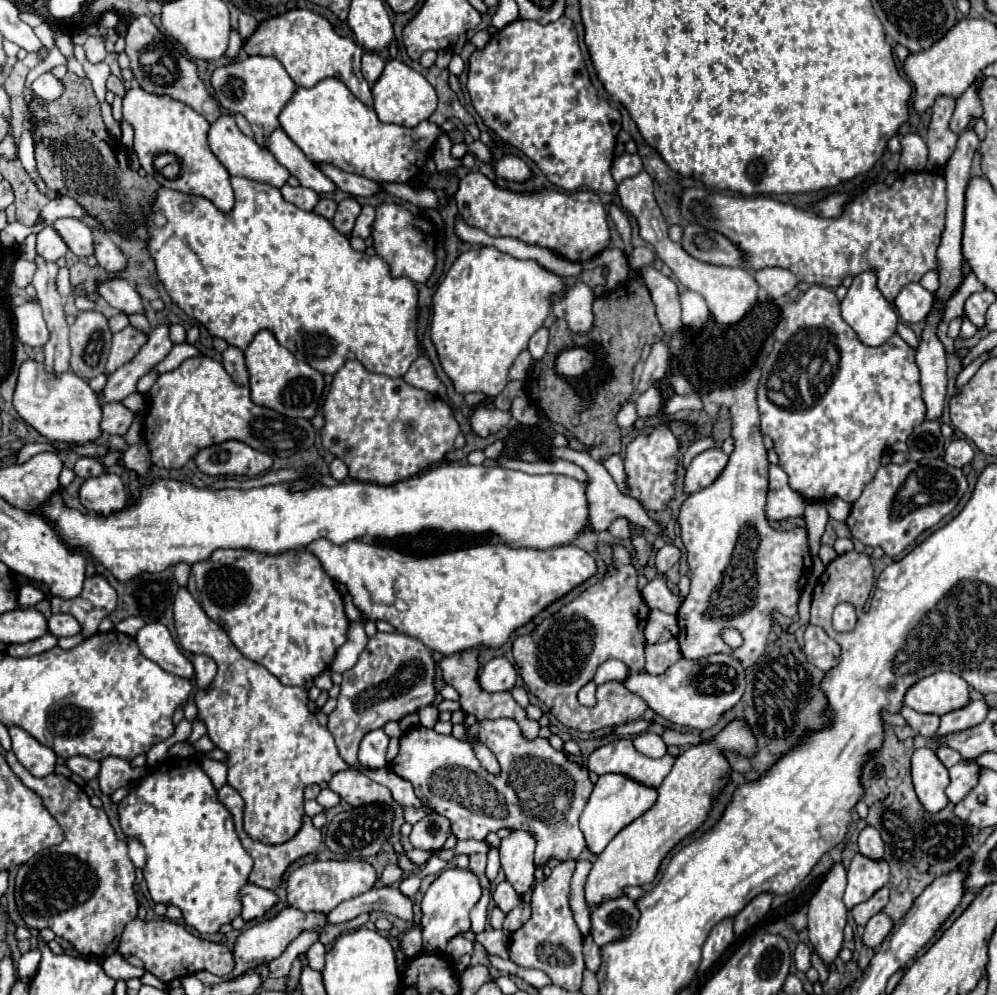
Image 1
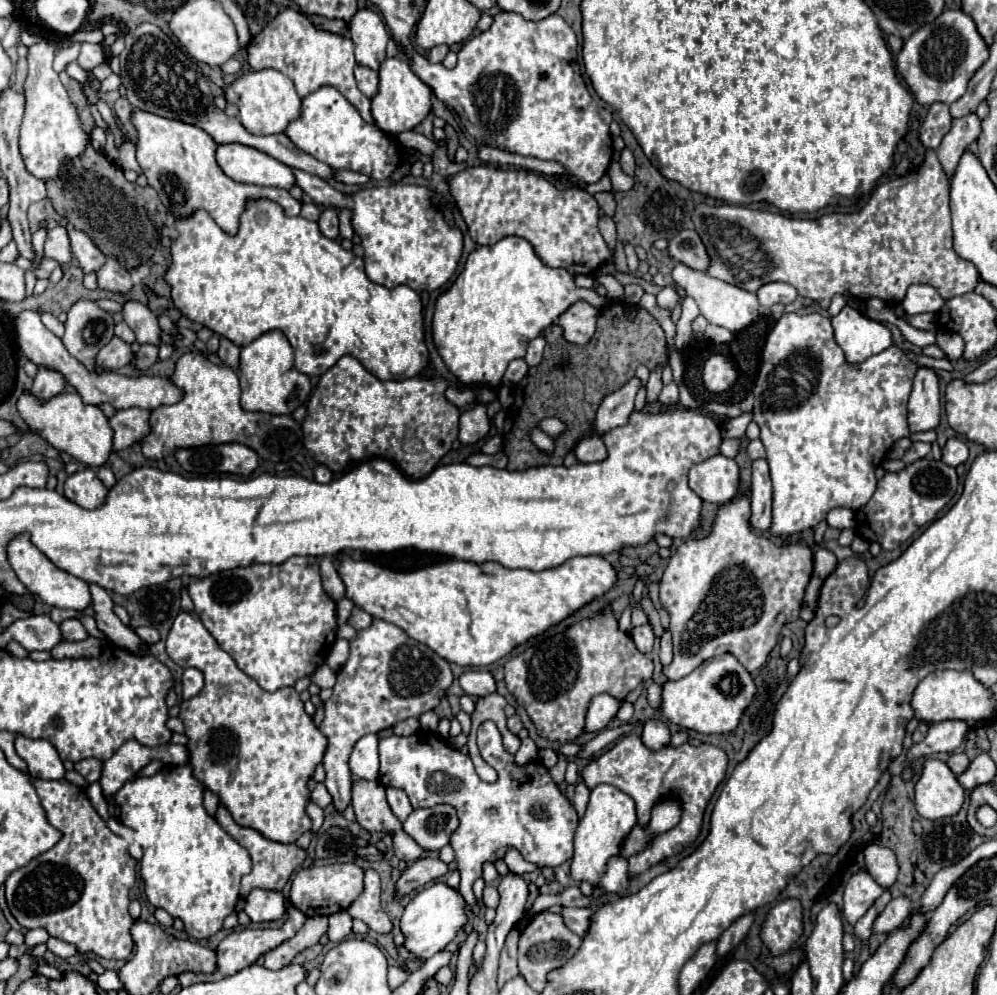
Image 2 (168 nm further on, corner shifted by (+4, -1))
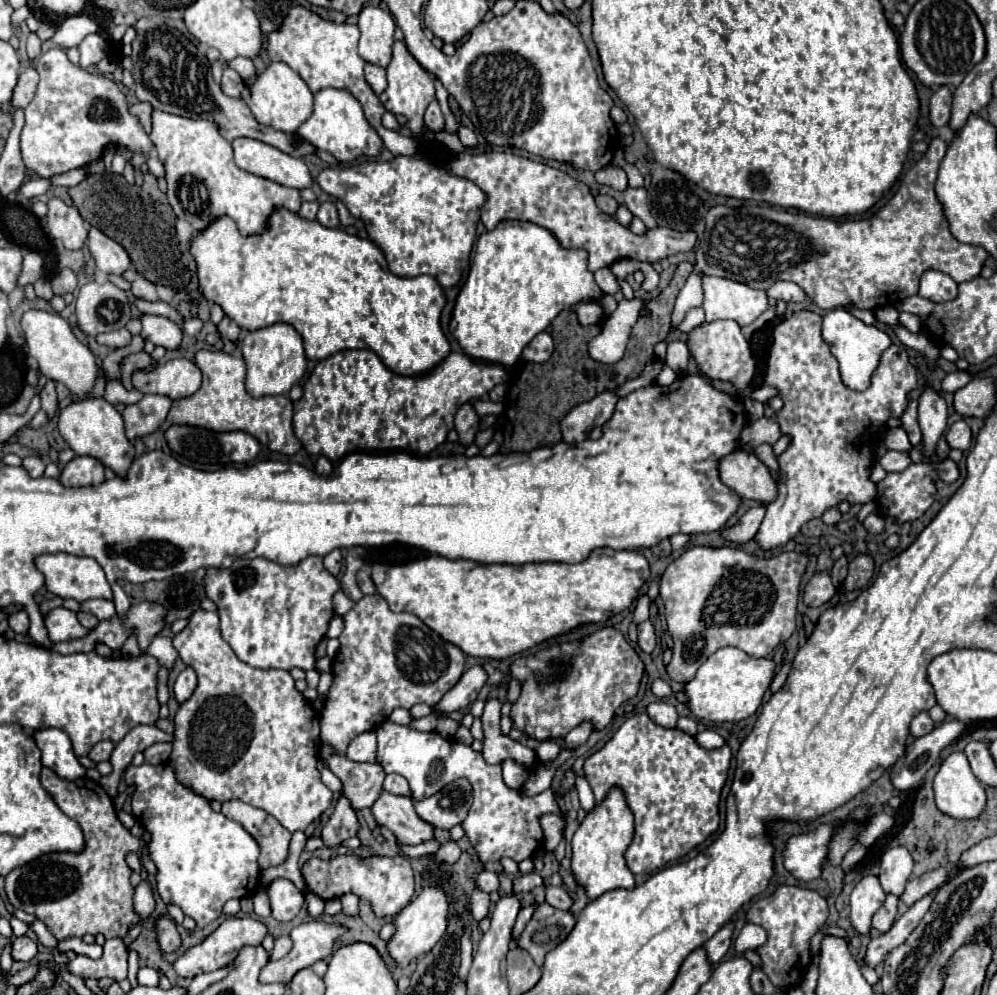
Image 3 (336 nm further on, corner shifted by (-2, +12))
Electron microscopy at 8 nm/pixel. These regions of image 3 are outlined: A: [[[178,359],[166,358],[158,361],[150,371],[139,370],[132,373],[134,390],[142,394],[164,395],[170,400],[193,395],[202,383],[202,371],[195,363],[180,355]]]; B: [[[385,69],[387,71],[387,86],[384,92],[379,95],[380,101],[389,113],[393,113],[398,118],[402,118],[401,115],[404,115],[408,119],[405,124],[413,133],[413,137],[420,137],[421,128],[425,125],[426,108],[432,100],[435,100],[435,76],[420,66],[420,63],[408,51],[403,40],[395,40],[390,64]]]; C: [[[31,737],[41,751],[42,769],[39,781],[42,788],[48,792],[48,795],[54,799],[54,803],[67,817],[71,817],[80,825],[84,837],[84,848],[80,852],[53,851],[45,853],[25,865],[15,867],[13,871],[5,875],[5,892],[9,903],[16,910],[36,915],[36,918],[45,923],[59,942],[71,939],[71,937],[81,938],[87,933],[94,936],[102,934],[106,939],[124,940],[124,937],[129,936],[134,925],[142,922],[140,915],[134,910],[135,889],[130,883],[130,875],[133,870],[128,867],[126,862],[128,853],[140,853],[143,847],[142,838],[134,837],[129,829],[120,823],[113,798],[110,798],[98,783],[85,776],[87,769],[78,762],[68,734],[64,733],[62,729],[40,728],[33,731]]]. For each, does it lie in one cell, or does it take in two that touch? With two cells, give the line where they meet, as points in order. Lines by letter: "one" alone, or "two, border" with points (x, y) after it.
A: one
B: one
C: two, border (42, 766), (45, 765), (60, 777), (70, 780), (84, 776)

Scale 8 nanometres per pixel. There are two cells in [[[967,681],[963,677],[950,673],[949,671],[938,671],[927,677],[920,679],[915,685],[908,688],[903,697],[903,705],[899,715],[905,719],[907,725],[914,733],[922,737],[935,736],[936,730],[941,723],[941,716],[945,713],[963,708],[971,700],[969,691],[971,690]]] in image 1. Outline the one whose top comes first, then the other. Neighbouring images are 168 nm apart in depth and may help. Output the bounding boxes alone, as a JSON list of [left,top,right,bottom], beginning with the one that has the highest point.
[[903,671,971,716],[899,704,941,738]]

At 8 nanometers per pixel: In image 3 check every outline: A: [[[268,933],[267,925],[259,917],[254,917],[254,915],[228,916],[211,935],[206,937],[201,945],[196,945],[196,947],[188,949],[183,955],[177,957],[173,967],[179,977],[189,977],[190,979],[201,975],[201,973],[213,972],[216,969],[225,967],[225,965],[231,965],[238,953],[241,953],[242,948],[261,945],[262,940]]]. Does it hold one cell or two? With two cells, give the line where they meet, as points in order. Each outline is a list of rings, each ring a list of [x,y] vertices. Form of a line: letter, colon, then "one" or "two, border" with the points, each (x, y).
A: one

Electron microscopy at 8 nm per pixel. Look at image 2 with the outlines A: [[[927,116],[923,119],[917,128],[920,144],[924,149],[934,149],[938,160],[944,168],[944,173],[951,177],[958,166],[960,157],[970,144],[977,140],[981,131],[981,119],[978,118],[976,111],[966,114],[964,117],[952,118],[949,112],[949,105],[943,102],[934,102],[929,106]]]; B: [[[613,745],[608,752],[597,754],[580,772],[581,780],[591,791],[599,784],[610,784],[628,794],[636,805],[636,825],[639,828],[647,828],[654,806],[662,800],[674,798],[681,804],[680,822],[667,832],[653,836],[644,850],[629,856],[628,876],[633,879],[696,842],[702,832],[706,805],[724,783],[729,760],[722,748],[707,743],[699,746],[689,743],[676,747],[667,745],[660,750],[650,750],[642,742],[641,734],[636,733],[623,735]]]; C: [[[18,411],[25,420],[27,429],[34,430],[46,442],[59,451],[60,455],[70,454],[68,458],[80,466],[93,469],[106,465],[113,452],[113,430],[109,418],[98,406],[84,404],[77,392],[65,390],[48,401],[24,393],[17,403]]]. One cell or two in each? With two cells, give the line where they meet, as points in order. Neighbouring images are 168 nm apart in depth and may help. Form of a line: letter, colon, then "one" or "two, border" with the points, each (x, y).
A: two, border (952, 118), (948, 131), (934, 150)
B: one
C: one

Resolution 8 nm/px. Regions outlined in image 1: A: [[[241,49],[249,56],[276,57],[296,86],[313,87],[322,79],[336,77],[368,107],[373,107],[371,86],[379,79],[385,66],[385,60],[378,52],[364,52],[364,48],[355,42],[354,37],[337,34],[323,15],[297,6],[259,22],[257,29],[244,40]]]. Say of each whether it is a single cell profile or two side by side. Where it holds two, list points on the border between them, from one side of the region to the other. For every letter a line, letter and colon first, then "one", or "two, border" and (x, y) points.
A: two, border (363, 51), (360, 58), (360, 70), (363, 77), (371, 85)

